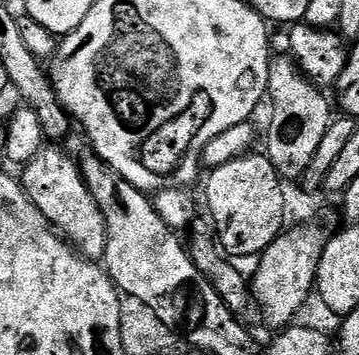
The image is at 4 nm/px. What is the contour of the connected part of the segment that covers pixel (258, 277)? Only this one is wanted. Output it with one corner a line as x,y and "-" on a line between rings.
318,222
296,224
288,227
278,239
258,257
259,269
249,280
250,295
257,308
263,311
263,320
274,330
282,330
296,319
304,303
312,295
315,275
321,262
321,254
329,239

